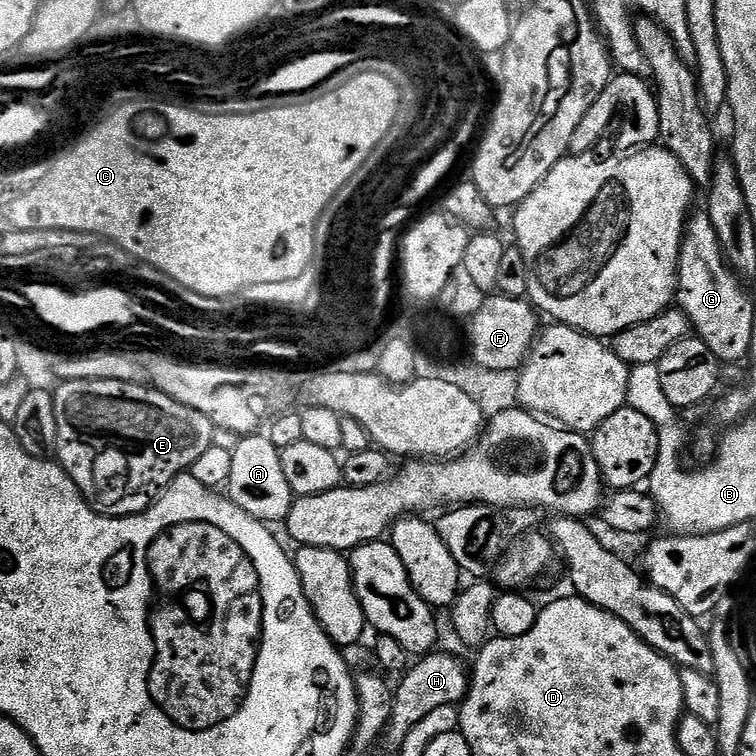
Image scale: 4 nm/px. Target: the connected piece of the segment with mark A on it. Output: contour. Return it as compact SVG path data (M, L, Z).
M266 434L245 435L238 442L238 446L232 451L234 466L230 466L230 478L226 485L226 495L229 500L236 503L246 514L250 514L256 520L273 522L272 520L287 521L288 511L292 508L294 499L290 490L290 482L286 482L286 473L282 470L282 458L280 449L274 446L274 442Z

